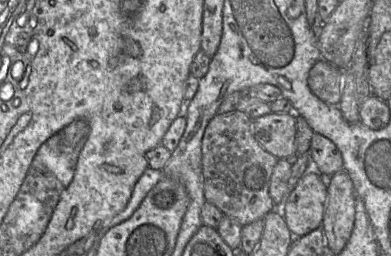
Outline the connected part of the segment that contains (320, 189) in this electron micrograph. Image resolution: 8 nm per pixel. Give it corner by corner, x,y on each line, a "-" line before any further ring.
318,169
308,170
297,182
284,203
274,204
272,211
277,211
285,219
288,229
294,237
304,236
321,227
327,200
326,183
330,176
322,175

